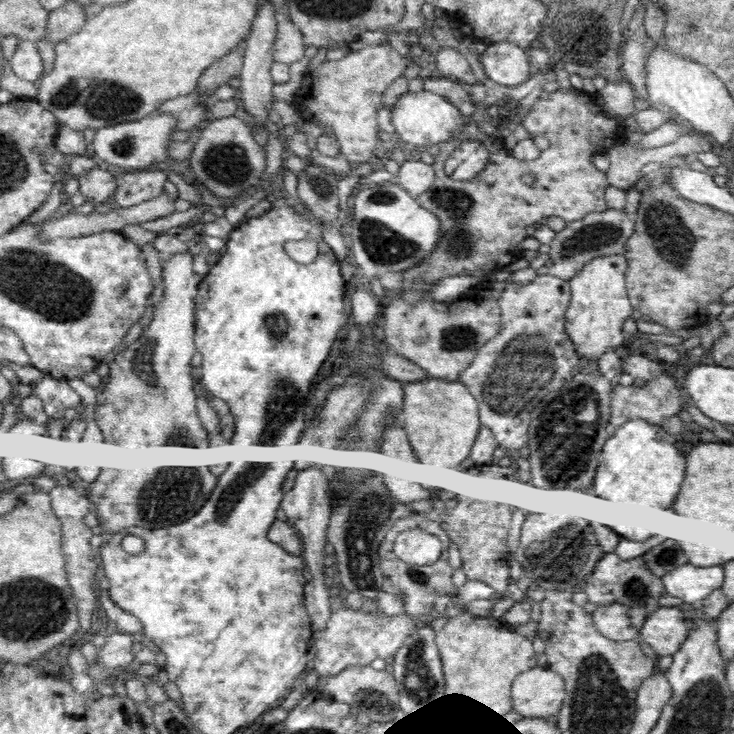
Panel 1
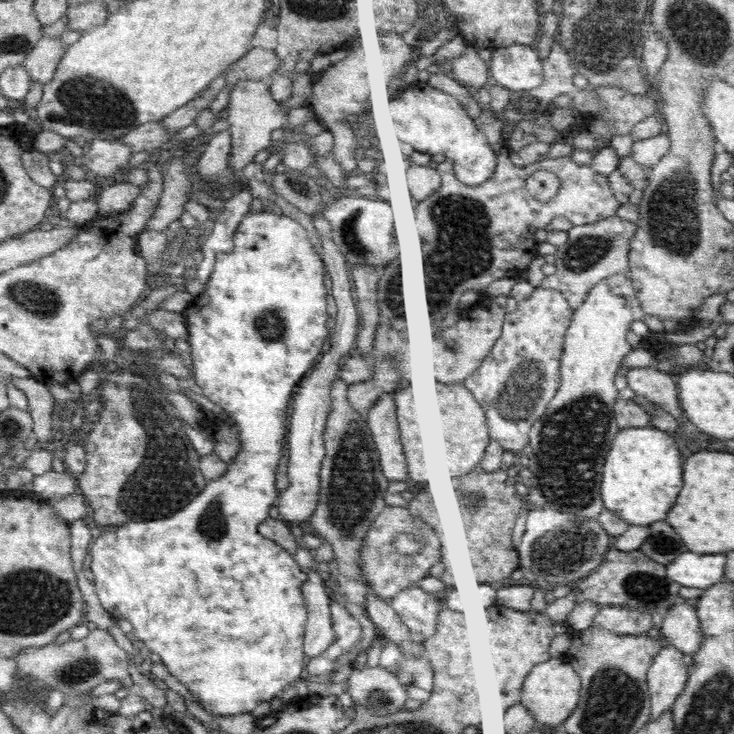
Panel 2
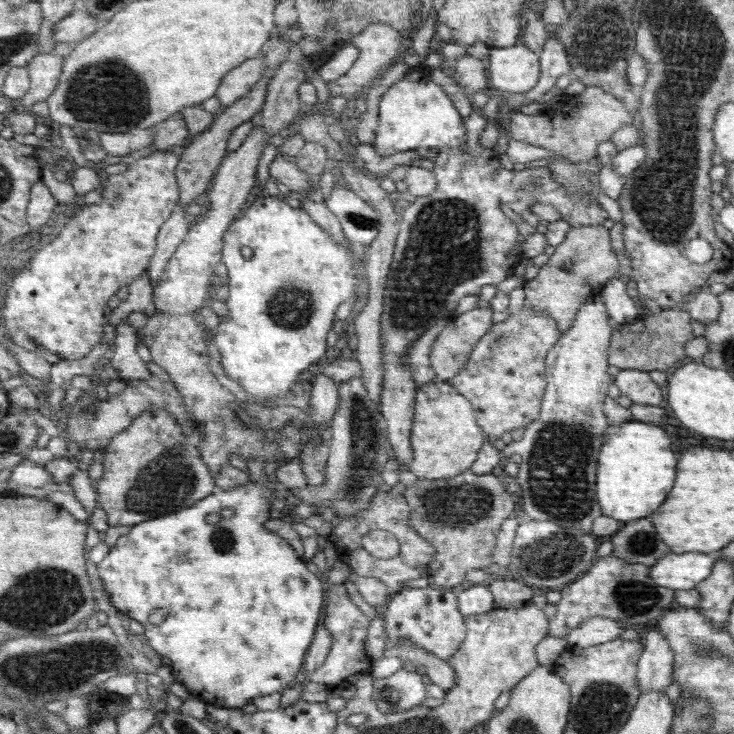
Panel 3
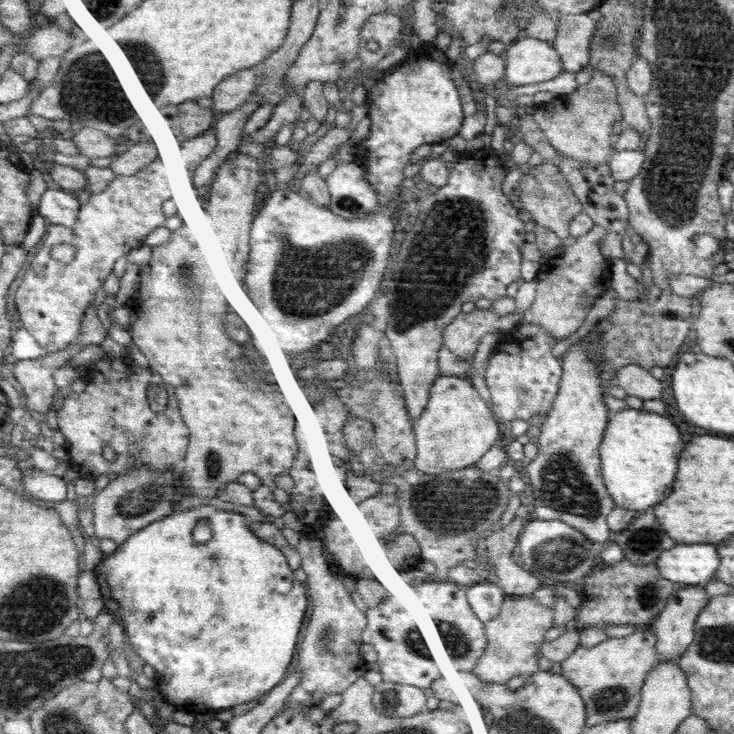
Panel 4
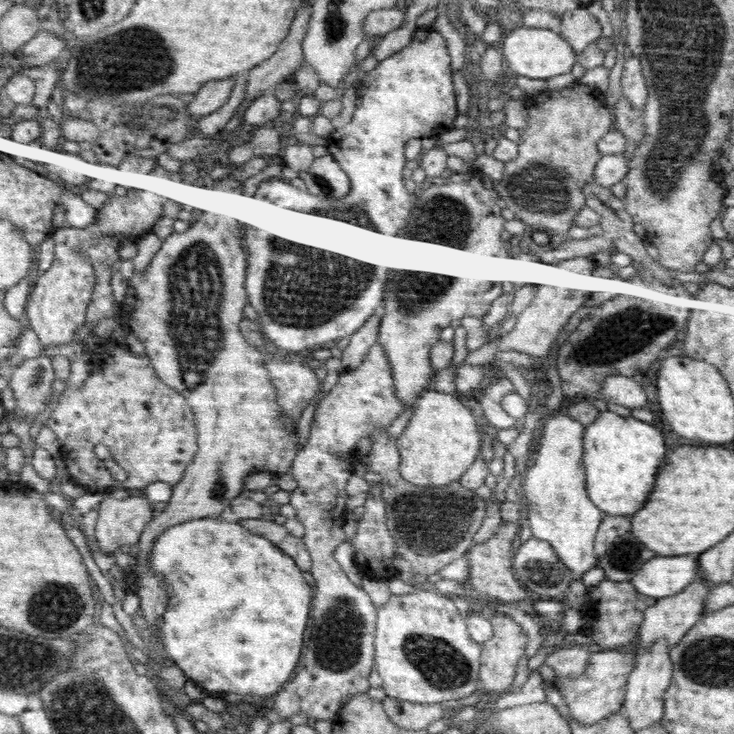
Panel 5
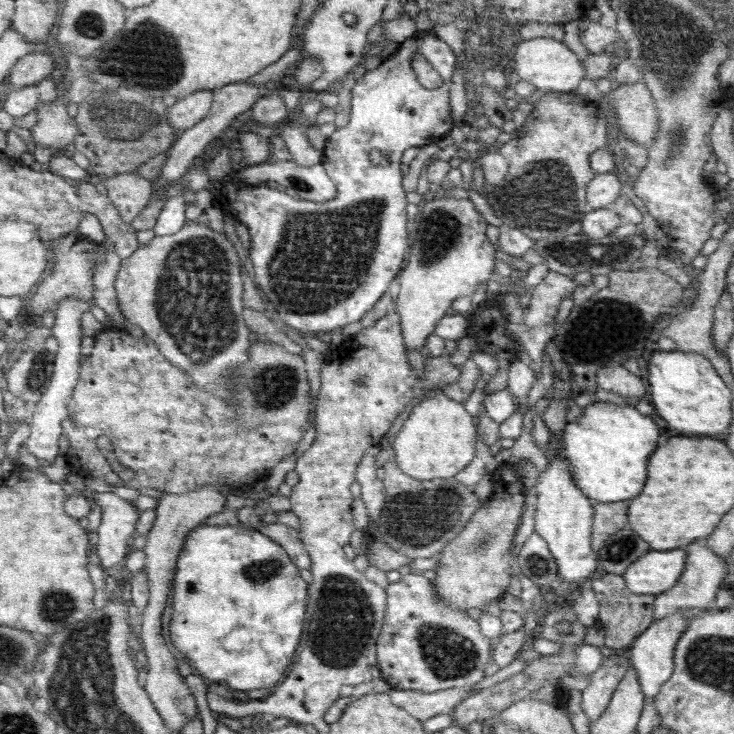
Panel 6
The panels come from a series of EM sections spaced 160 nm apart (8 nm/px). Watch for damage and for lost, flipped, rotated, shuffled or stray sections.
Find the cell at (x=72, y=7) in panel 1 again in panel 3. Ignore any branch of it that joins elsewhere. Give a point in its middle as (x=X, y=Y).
(x=45, y=71)

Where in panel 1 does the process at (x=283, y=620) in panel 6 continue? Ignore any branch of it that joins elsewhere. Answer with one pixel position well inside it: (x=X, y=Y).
(x=225, y=605)

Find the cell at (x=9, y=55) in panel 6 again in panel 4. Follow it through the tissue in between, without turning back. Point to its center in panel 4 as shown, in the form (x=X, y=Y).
(x=16, y=15)

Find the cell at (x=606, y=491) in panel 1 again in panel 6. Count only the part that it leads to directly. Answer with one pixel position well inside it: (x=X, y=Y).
(x=609, y=446)

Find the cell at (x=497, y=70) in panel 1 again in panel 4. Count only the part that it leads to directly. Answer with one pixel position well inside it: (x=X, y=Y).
(x=529, y=61)

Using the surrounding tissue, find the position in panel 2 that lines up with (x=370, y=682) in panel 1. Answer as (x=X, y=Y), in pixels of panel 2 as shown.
(x=365, y=678)

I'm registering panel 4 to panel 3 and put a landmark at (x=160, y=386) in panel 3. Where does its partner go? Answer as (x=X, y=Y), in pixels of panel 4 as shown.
(x=156, y=388)

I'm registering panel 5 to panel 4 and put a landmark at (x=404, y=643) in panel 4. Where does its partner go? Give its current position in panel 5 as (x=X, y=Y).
(x=407, y=653)

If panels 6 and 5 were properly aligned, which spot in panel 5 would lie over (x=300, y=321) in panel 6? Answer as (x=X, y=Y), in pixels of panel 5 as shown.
(x=297, y=333)

